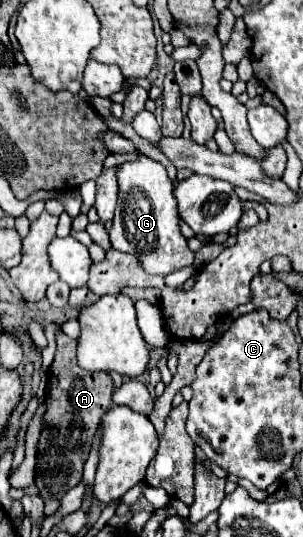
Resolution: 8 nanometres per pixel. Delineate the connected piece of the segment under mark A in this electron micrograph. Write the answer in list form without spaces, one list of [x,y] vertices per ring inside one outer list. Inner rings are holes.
[[[56,335],[56,357],[48,371],[50,401],[44,417],[44,429],[38,443],[36,487],[42,499],[60,501],[66,491],[78,485],[82,479],[82,467],[88,459],[92,437],[112,403],[112,377],[108,373],[90,373],[76,365],[76,341],[64,335]]]

